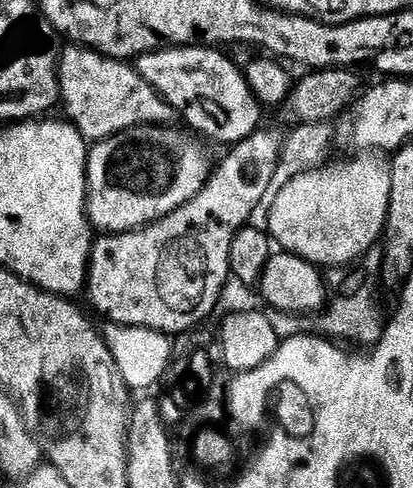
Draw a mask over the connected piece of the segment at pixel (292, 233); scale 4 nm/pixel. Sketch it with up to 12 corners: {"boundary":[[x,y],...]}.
{"boundary":[[359,153],[290,176],[266,230],[323,269],[387,225],[391,165]]}

